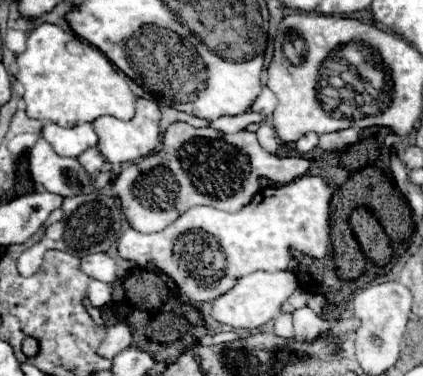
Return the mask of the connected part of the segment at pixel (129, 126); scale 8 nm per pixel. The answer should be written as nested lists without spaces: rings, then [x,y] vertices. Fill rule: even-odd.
[[[138,99],[136,101],[136,115],[130,121],[120,121],[114,117],[98,117],[92,127],[98,135],[98,149],[104,155],[104,159],[108,163],[128,163],[128,161],[136,161],[142,159],[150,153],[154,153],[160,145],[160,109],[158,103],[154,99]]]

